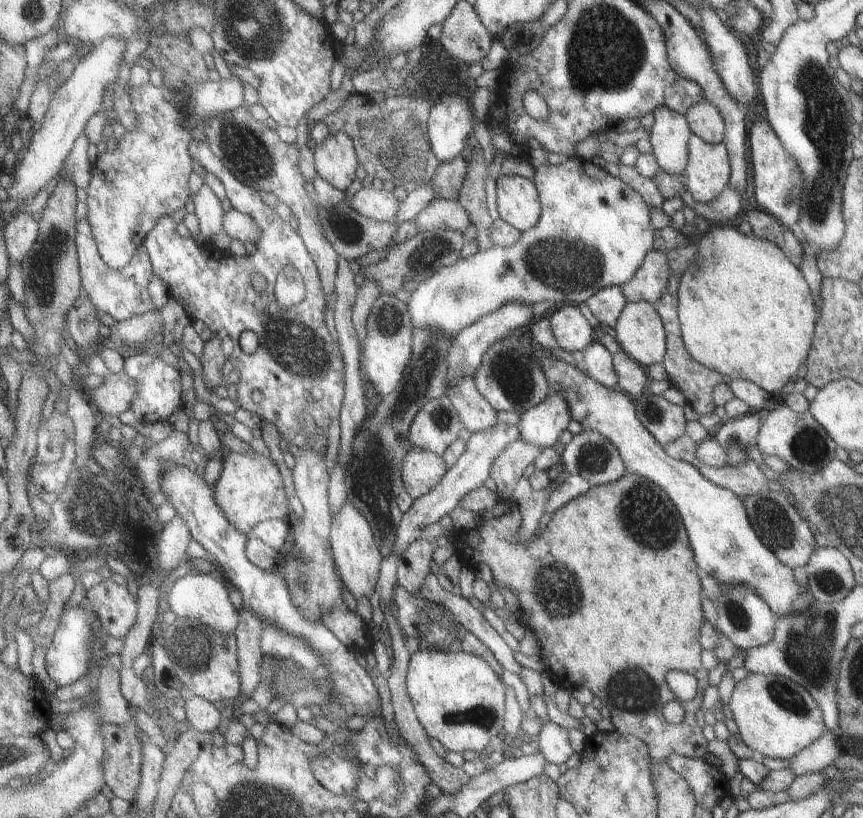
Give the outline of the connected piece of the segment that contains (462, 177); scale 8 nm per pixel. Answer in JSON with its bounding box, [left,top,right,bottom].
[431,153,470,200]

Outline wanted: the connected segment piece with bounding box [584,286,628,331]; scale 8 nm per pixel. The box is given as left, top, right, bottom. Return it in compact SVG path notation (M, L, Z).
M621 286L604 287L585 300L588 310L594 314L594 318L608 329L612 330L613 326L618 322L620 313L624 310L624 306L628 300L622 294Z

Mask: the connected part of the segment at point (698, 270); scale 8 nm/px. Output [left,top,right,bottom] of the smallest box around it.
[676,224,819,392]

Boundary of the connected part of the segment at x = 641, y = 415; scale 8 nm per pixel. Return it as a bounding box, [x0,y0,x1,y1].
[630,388,687,446]

